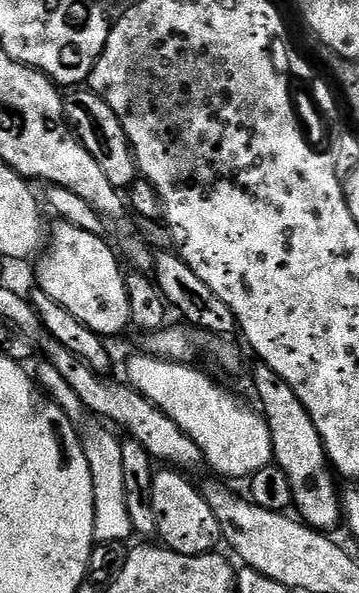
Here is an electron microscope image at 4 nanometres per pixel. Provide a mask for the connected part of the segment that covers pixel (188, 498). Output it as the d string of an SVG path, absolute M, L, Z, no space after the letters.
M168 467L152 478L154 491L154 519L158 519L158 537L167 548L182 555L202 555L213 552L221 544L220 528L210 503L199 488L187 481L183 472Z

